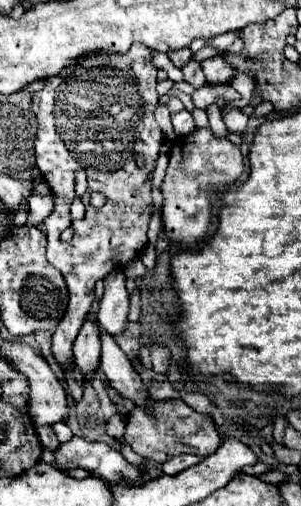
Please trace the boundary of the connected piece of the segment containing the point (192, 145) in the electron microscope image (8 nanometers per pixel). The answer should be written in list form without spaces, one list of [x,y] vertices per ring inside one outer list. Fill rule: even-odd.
[[[195,129],[191,135],[187,137],[177,137],[173,141],[173,149],[171,149],[171,159],[169,159],[169,167],[167,167],[167,175],[163,181],[163,223],[165,223],[165,235],[169,239],[169,243],[181,243],[181,245],[193,245],[199,243],[209,225],[211,225],[211,195],[215,193],[217,187],[227,187],[233,185],[243,173],[243,155],[239,151],[239,147],[235,147],[229,139],[215,139],[211,129]]]

